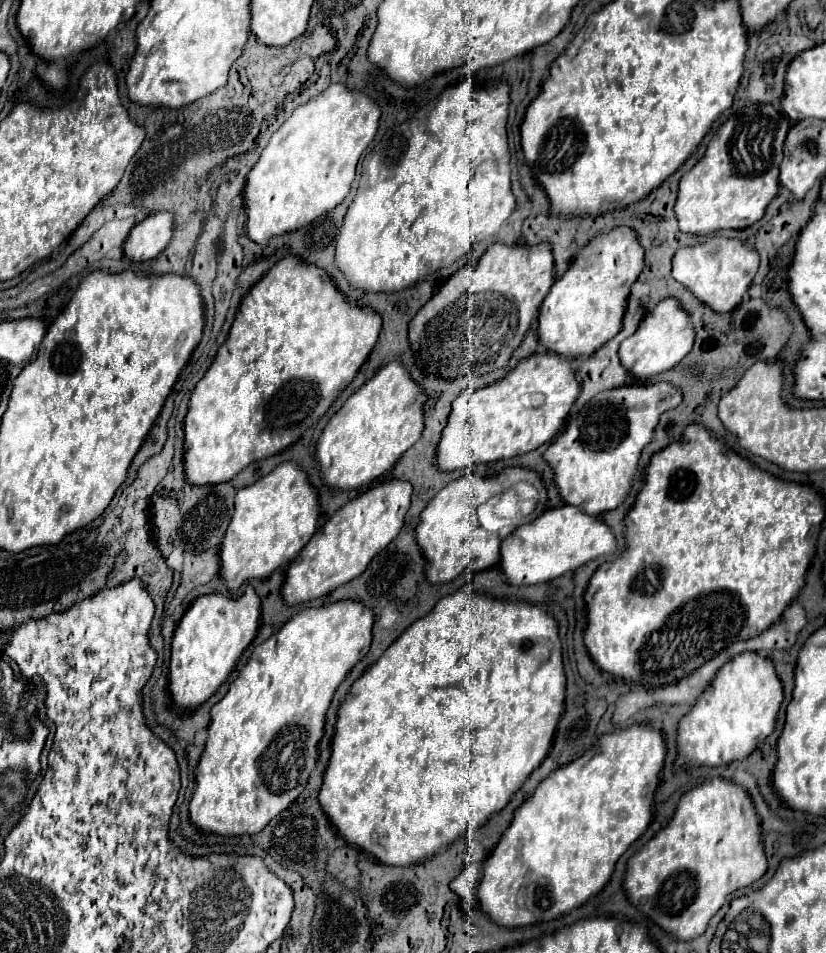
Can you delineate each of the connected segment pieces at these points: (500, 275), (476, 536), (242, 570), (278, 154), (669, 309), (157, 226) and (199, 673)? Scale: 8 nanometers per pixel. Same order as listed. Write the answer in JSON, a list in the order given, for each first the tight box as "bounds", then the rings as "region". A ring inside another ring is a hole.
[{"bounds":[470,243,554,345],"region":[[[494,243],[480,257],[478,265],[474,265],[474,277],[470,277],[470,289],[474,289],[474,293],[502,293],[502,297],[510,297],[510,301],[514,301],[514,345],[520,345],[520,341],[524,339],[552,283],[554,283],[554,259],[552,247],[548,243],[538,245]]]},{"bounds":[416,467,522,583],"region":[[[506,467],[494,477],[462,477],[448,483],[420,515],[420,525],[416,527],[416,539],[428,561],[426,577],[430,583],[448,583],[456,579],[466,569],[477,573],[494,567],[500,561],[502,537],[498,533],[488,533],[480,527],[476,509],[494,495],[522,481],[522,467]]]},{"bounds":[220,461,318,589],"region":[[[294,461],[280,463],[254,485],[240,489],[236,495],[234,515],[220,549],[220,575],[228,589],[240,589],[248,579],[266,579],[278,567],[288,565],[316,533],[318,521],[318,493],[310,485],[308,473]]]},{"bounds":[244,83,380,245],"region":[[[332,83],[320,95],[294,109],[284,125],[270,137],[260,161],[248,173],[244,201],[248,213],[248,237],[266,245],[270,237],[296,231],[328,213],[348,195],[356,165],[374,141],[380,107],[366,93]]]},{"bounds":[620,297,696,379],"region":[[[666,297],[654,307],[650,315],[640,321],[638,331],[620,345],[620,361],[632,375],[646,379],[680,363],[692,351],[694,339],[696,333],[690,315],[682,309],[682,305],[678,305],[678,301],[674,301],[674,297]]]},{"bounds":[124,211,176,261],"region":[[[160,211],[146,217],[130,231],[124,243],[126,257],[132,261],[148,261],[158,257],[170,243],[174,229],[176,229],[176,221],[174,221],[174,213],[170,211]]]},{"bounds":[170,587,260,709],"region":[[[246,587],[246,591],[236,597],[224,597],[222,593],[208,593],[198,597],[192,607],[184,613],[184,617],[180,619],[176,631],[174,631],[174,639],[172,639],[172,651],[170,651],[170,693],[176,705],[180,707],[190,707],[196,709],[198,705],[202,705],[210,695],[216,693],[216,689],[226,681],[226,677],[230,675],[230,671],[234,669],[238,657],[242,655],[242,651],[252,643],[252,639],[256,637],[260,625],[260,599],[254,593],[252,587]]]}]

